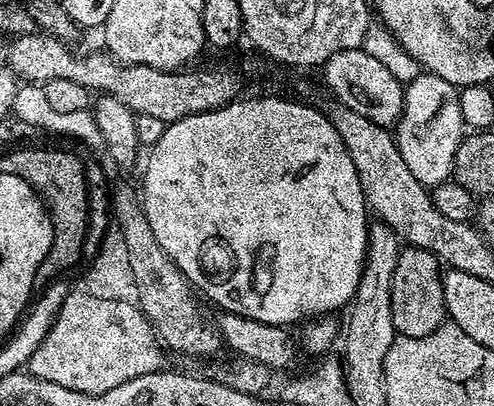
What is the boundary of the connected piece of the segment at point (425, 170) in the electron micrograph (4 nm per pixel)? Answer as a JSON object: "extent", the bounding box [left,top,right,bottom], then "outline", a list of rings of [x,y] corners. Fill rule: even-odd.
{"extent":[395,72,463,188],"outline":[[[421,72],[417,78],[411,79],[404,87],[405,99],[401,116],[395,123],[395,137],[397,147],[403,156],[407,168],[411,168],[411,176],[419,180],[427,188],[450,181],[453,172],[455,152],[459,148],[463,137],[463,121],[460,112],[460,93],[458,87],[451,85],[447,80],[428,72]]]}

